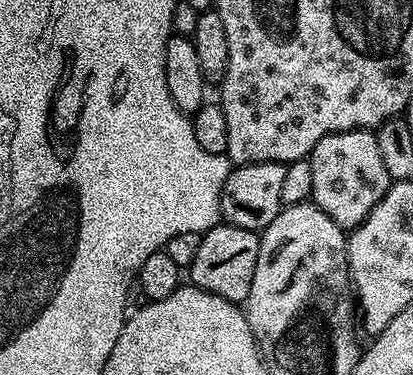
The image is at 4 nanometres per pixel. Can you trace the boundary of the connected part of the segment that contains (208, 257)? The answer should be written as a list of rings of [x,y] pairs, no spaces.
[[[218,224],[201,235],[199,252],[187,268],[187,278],[192,285],[223,296],[223,300],[244,304],[251,292],[251,280],[255,280],[255,260],[259,260],[260,237],[252,230]]]

